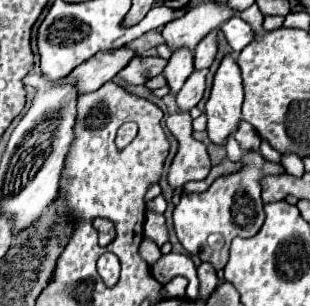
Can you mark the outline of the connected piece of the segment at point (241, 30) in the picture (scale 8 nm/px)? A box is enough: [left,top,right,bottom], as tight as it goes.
[221,17,255,53]

